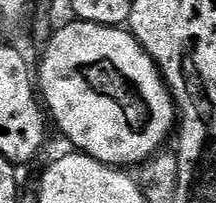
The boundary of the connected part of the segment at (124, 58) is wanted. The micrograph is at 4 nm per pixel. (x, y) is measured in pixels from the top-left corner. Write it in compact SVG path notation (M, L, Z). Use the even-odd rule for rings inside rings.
M70 20L70 25L65 25L61 30L59 28L52 34L47 46L44 48L45 59L41 63L41 73L39 69L39 93L43 98L44 108L51 118L52 124L61 128L61 133L70 141L72 148L79 153L85 153L88 157L93 157L99 163L112 165L114 167L129 167L125 165L134 165L140 167L145 162L150 161L158 153L166 148L165 140L172 138L175 133L175 126L178 124L177 105L173 102L173 96L169 93L169 84L165 82L161 75L161 70L151 59L151 55L145 48L134 39L132 32L125 27L114 27L111 25L96 25L86 21Z

